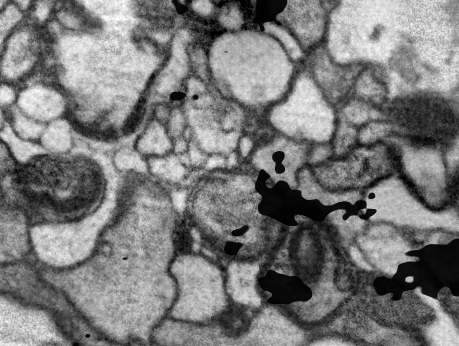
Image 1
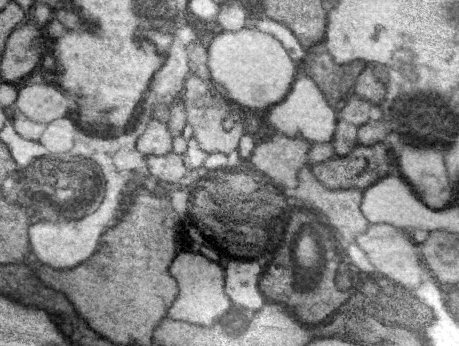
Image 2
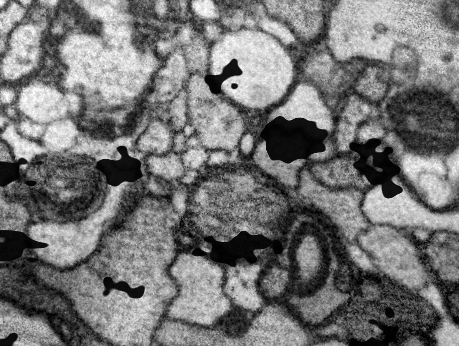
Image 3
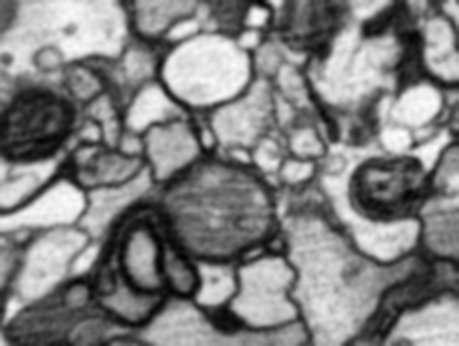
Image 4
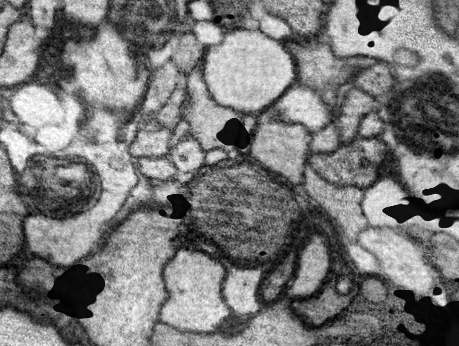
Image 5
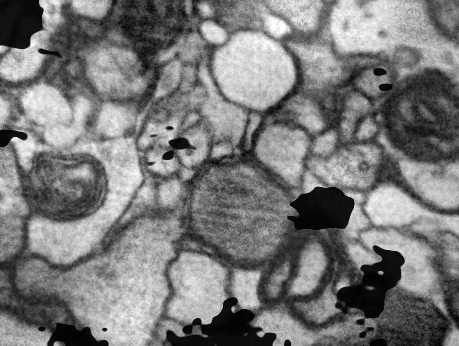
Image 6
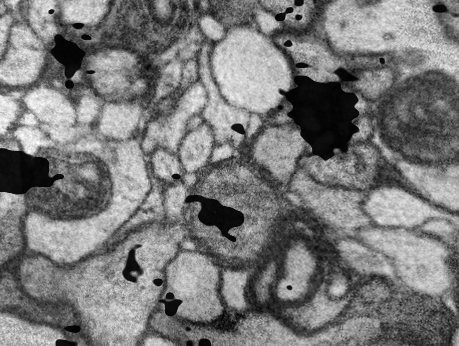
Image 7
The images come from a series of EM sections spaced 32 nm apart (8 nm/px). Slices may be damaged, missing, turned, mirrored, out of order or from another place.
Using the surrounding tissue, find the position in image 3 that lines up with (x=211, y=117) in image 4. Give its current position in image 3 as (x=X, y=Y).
(x=244, y=120)

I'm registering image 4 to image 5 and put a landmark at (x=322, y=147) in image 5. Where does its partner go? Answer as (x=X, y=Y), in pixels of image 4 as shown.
(x=132, y=148)

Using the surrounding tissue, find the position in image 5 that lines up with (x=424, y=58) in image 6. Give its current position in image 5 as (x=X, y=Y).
(x=425, y=59)

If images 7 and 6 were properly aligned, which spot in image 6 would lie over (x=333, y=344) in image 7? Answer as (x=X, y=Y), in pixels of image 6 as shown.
(x=337, y=340)

